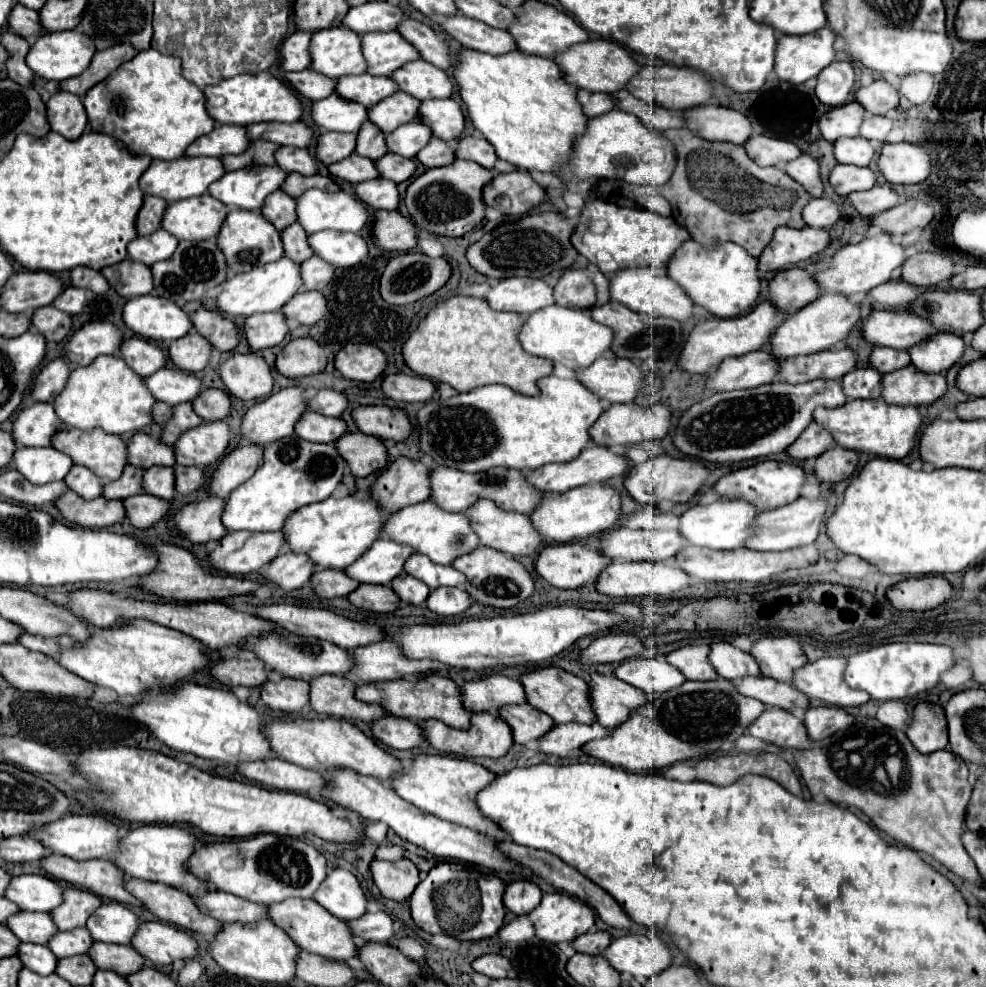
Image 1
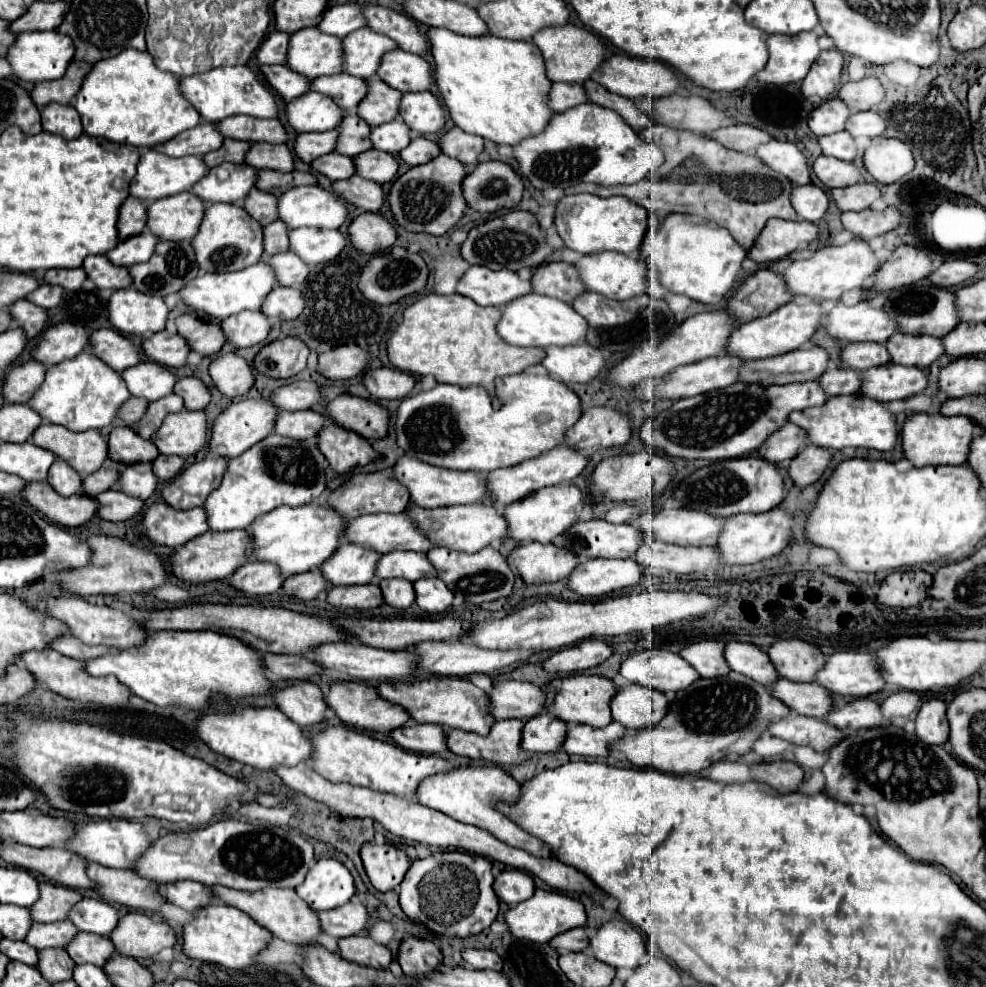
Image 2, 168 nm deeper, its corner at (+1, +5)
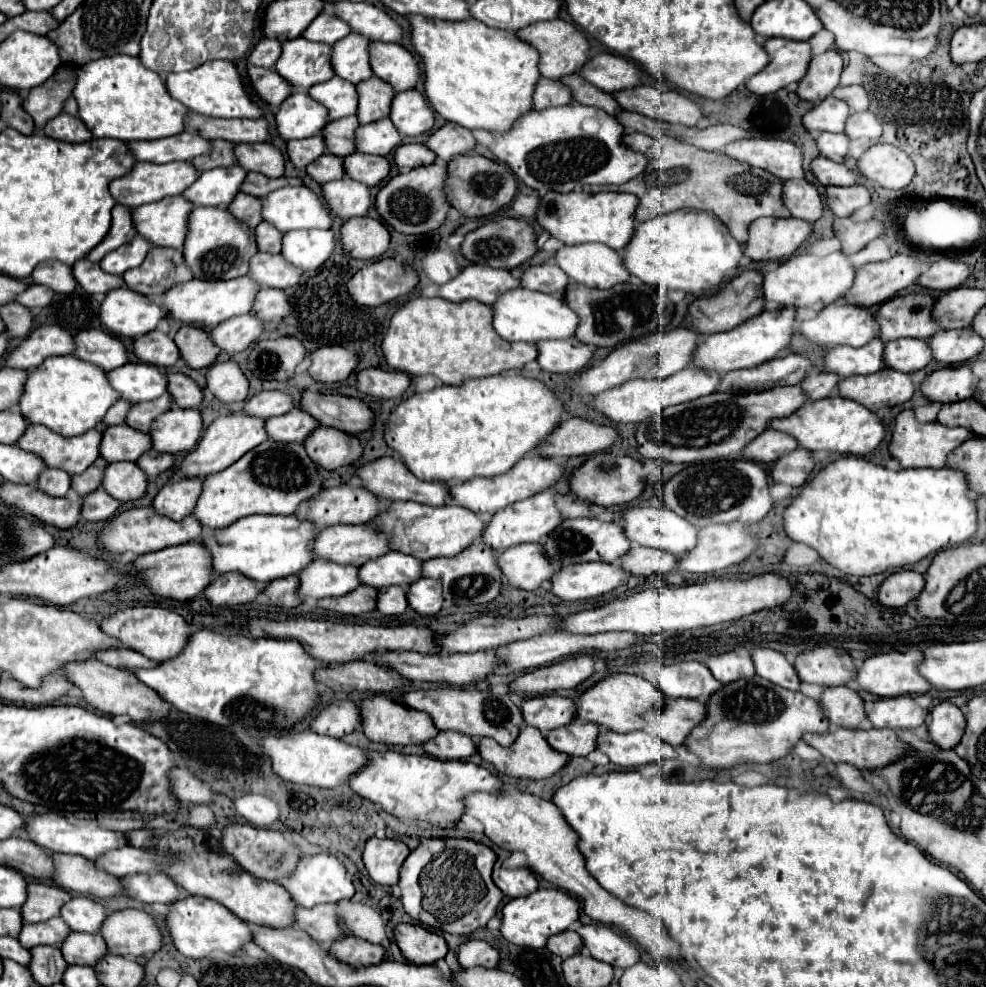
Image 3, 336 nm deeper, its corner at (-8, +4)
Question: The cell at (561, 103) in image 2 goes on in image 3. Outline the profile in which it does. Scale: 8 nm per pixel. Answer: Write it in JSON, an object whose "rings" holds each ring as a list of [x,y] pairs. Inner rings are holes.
{"rings":[[[539,78],[533,92],[533,108],[543,110],[549,106],[571,104],[571,92],[559,82],[549,78]]]}

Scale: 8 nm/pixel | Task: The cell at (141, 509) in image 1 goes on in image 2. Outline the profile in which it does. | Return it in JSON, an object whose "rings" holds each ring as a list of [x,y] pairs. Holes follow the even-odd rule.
{"rings":[[[118,489],[104,491],[96,499],[100,501],[100,517],[108,521],[128,521],[136,517],[144,507],[142,499],[138,501],[136,497],[126,495],[124,491],[118,491]]]}

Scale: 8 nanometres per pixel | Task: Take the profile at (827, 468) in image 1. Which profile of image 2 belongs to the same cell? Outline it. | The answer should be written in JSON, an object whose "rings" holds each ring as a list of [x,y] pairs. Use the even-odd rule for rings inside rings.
{"rings":[[[808,445],[804,451],[800,451],[790,461],[788,473],[794,479],[794,483],[798,483],[798,485],[812,485],[822,477],[822,473],[828,469],[830,461],[832,461],[832,453],[828,449]]]}

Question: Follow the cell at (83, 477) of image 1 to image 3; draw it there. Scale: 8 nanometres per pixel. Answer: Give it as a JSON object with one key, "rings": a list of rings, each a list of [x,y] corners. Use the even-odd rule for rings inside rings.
{"rings":[[[45,468],[39,474],[37,484],[49,496],[65,496],[67,490],[71,488],[71,476],[67,472],[63,472],[63,470],[57,470],[57,468]]]}

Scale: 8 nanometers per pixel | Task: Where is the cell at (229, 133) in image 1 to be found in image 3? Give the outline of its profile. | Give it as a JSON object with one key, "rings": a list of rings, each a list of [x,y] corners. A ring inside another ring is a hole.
{"rings":[[[175,134],[161,140],[137,140],[127,142],[129,152],[137,162],[153,162],[153,164],[165,164],[173,160],[193,160],[199,154],[205,154],[211,150],[209,140],[195,136],[195,134]]]}

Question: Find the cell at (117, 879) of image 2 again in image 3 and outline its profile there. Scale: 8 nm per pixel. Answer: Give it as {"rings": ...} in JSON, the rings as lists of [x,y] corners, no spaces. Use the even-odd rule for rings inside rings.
{"rings":[[[51,854],[53,860],[53,876],[51,880],[67,892],[83,894],[83,896],[121,896],[121,884],[117,876],[95,870],[89,860],[83,856],[67,856],[67,854]]]}

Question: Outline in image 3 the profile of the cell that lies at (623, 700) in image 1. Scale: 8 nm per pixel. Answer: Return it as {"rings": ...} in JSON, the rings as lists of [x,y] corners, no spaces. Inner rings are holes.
{"rings":[[[667,700],[667,708],[659,716],[651,716],[651,728],[657,736],[661,736],[665,742],[673,744],[675,748],[683,746],[687,736],[691,734],[691,728],[699,720],[703,720],[703,702],[697,700]]]}

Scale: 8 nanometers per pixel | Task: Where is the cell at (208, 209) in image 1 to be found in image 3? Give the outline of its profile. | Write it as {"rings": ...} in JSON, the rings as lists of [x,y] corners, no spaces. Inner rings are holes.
{"rings":[[[183,196],[163,198],[141,208],[133,208],[133,224],[139,236],[149,240],[153,246],[181,248],[187,234],[187,218],[191,204]]]}

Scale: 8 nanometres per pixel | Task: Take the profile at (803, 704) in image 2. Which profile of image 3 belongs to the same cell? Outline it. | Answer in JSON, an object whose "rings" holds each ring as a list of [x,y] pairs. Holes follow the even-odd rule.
{"rings":[[[849,686],[825,688],[825,694],[821,698],[821,708],[825,710],[825,714],[833,726],[861,728],[867,722],[865,702],[861,702],[861,696],[857,694],[857,690],[853,690]]]}

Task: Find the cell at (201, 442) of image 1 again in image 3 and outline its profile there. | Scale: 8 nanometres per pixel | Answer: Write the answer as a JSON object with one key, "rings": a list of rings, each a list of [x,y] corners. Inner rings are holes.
{"rings":[[[175,406],[151,424],[151,448],[167,454],[189,452],[201,438],[201,426],[199,410],[183,410]]]}

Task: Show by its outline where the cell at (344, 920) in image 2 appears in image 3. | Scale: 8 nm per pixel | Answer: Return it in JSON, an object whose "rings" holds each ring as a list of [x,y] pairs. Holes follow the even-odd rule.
{"rings":[[[333,904],[295,908],[295,926],[303,928],[317,942],[333,942],[343,936],[343,928]]]}

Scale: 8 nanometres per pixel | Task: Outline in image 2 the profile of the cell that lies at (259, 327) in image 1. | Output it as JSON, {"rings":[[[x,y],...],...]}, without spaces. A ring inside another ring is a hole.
{"rings":[[[242,311],[222,321],[222,331],[236,347],[252,347],[266,341],[272,323],[262,311]]]}

